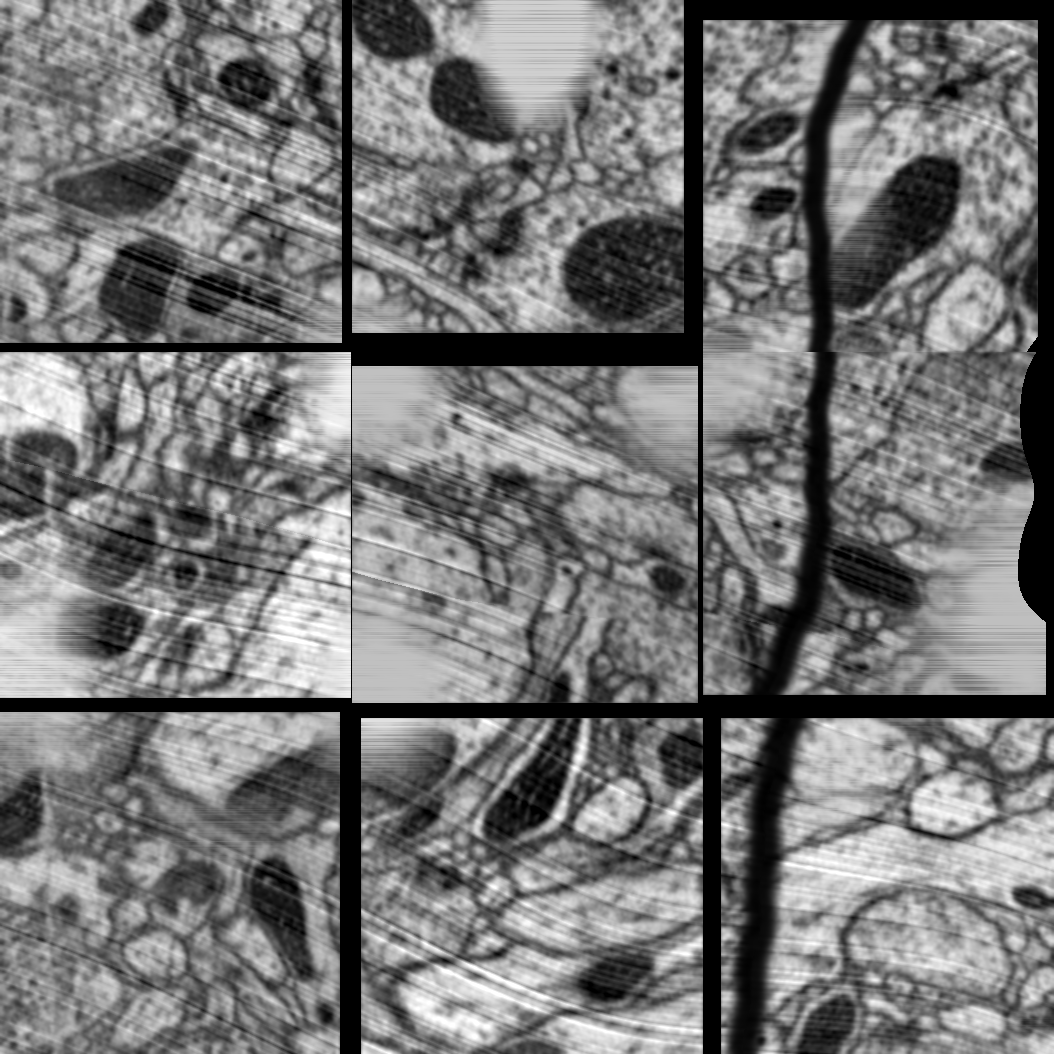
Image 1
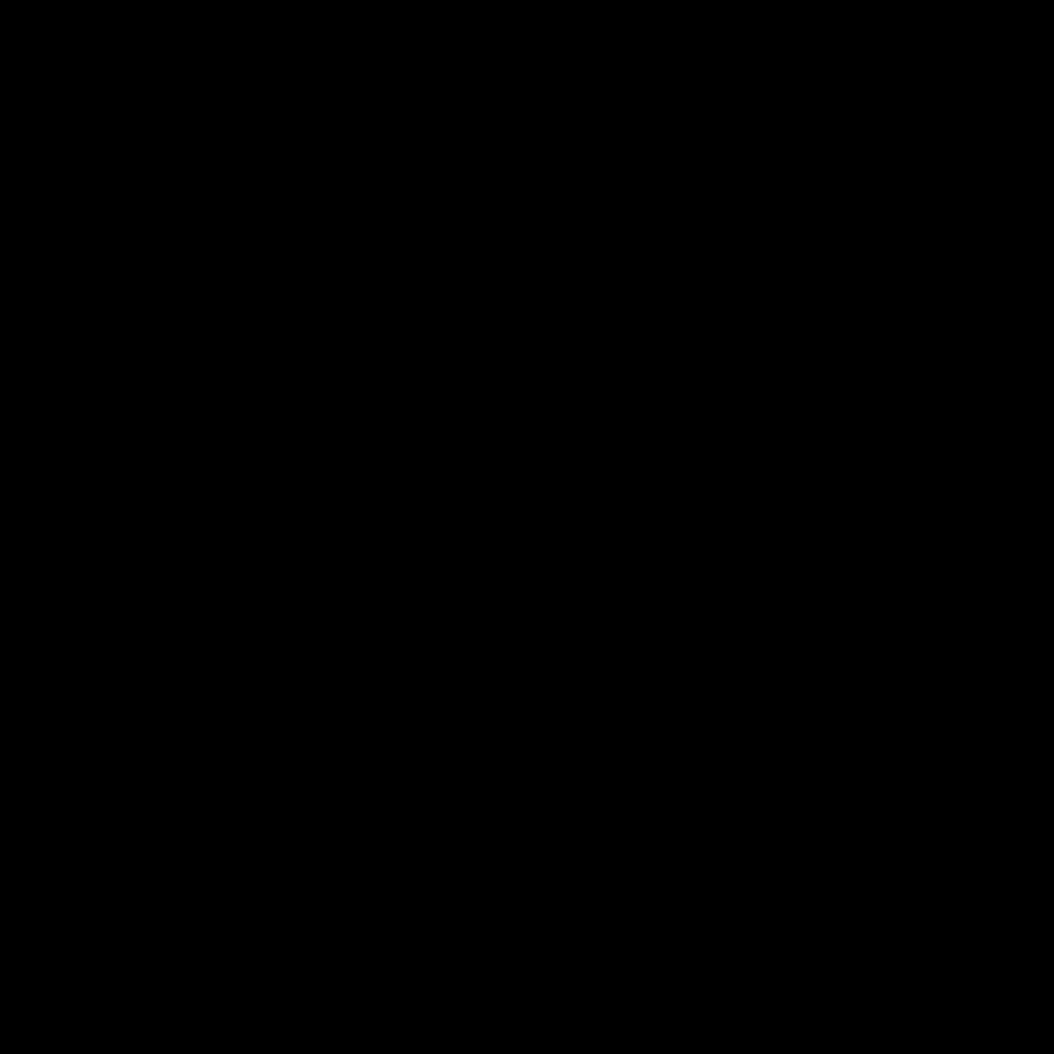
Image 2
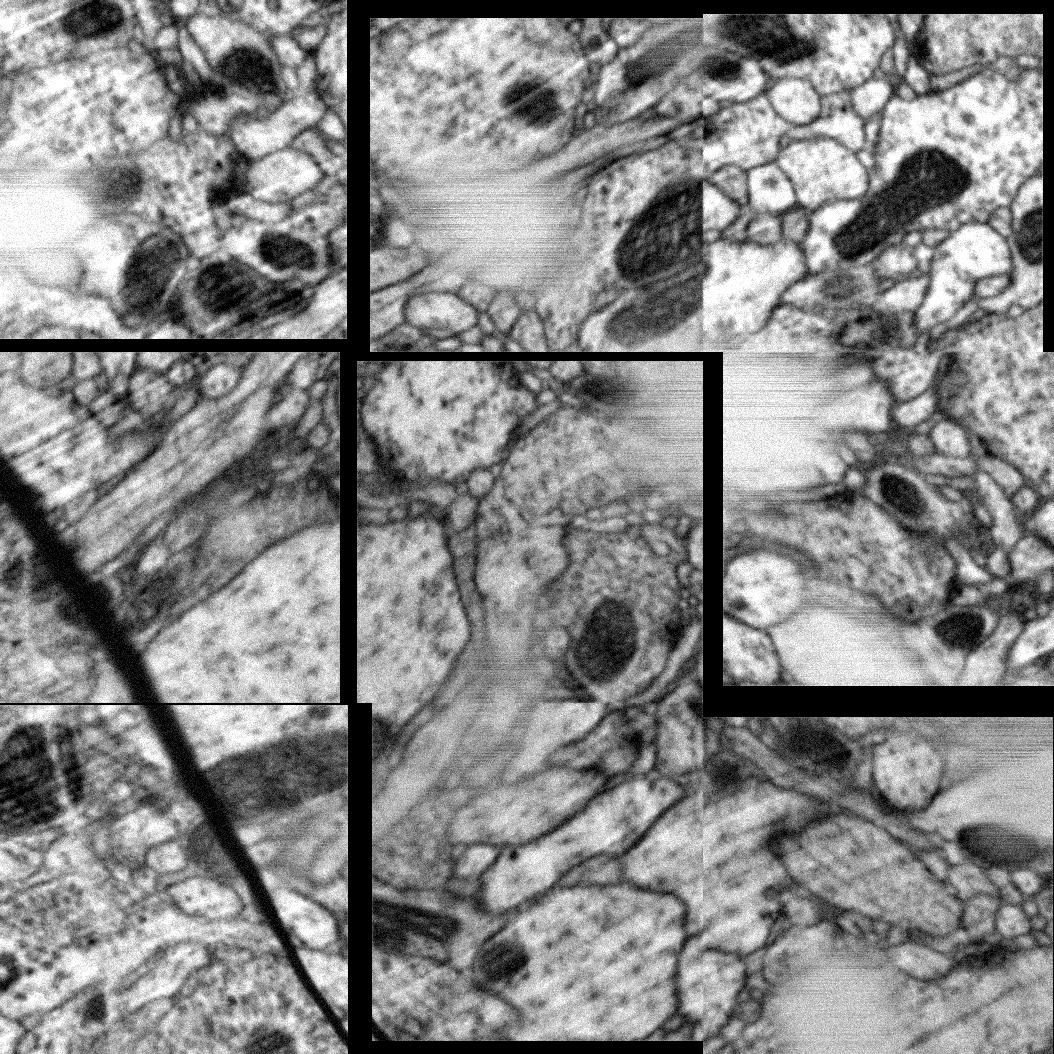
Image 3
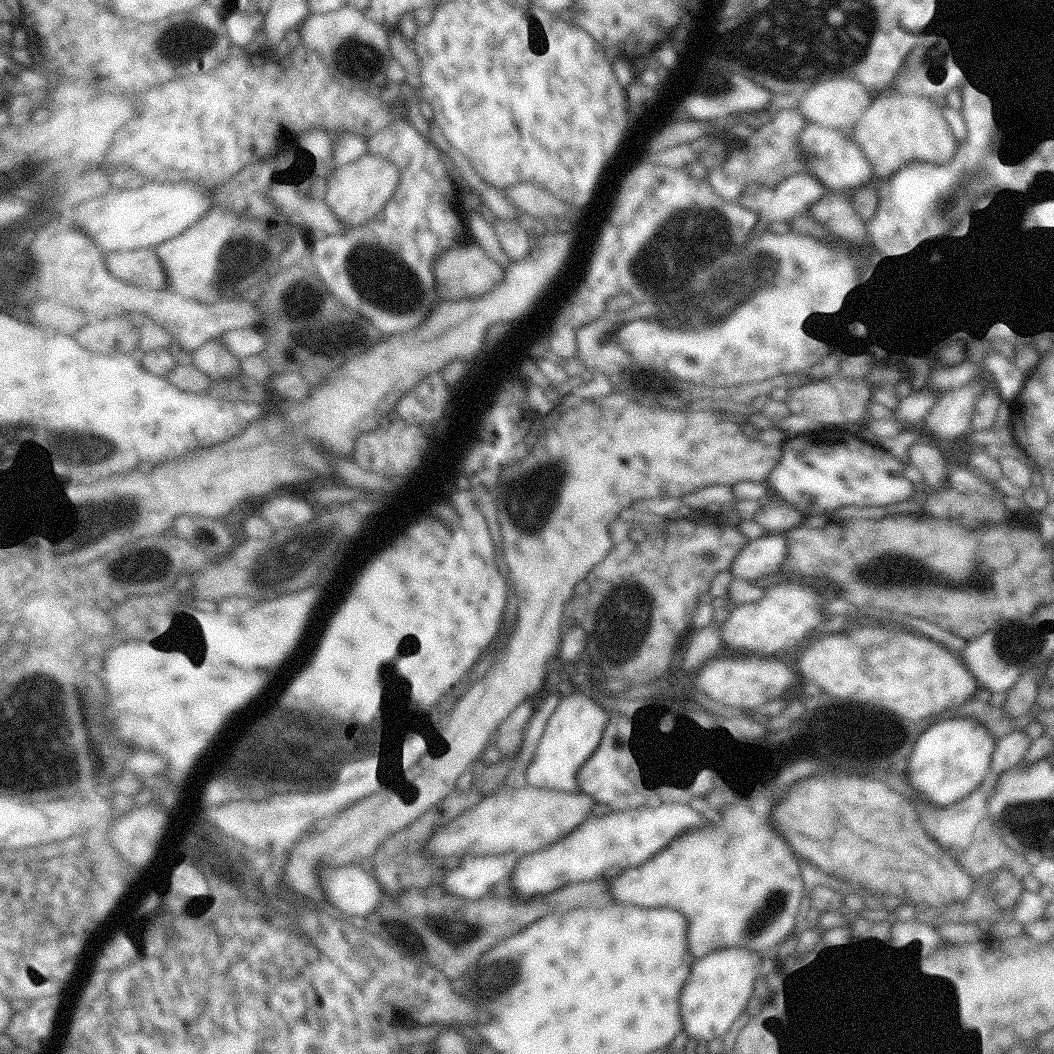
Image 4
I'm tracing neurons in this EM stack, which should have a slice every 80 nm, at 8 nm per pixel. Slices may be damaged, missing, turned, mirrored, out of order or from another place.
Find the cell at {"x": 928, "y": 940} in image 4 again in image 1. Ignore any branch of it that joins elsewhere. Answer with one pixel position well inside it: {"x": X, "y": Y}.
{"x": 979, "y": 1021}

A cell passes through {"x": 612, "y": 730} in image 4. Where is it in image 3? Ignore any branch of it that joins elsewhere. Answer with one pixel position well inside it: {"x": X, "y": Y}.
{"x": 612, "y": 744}

